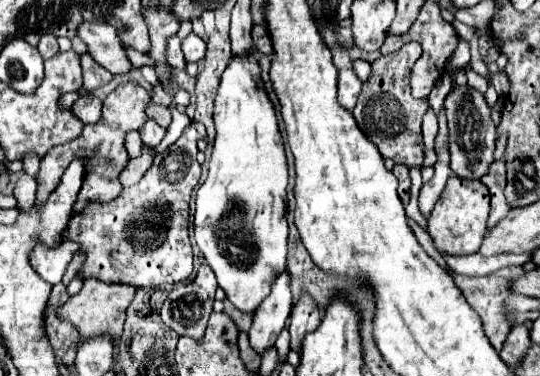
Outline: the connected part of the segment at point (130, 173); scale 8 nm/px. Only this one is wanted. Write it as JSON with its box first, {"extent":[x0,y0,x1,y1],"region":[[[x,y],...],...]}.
{"extent":[121,146,153,186],"region":[[[143,146],[143,154],[141,154],[139,158],[133,158],[133,160],[127,164],[127,168],[123,170],[123,174],[121,174],[121,184],[123,184],[123,186],[133,186],[133,184],[137,184],[137,182],[141,180],[141,176],[149,170],[151,164],[153,164],[153,150],[147,148],[147,146]]]}

